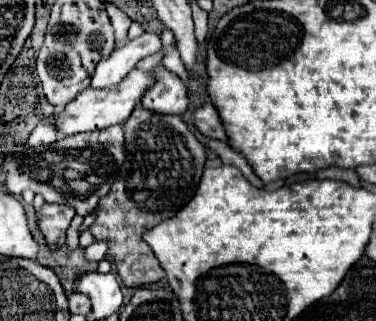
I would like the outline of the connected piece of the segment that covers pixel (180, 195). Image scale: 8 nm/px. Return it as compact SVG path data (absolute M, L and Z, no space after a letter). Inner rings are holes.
M138 105L124 123L124 153L126 153L126 161L120 167L120 175L112 183L108 197L102 197L98 201L98 209L96 209L98 213L90 231L96 241L108 243L106 259L110 259L116 265L116 273L120 275L122 283L126 287L142 287L142 285L158 283L164 277L164 271L156 255L144 243L142 235L148 229L148 225L156 225L158 221L176 215L192 199L204 171L206 149L194 137L194 133L188 129L188 123L182 121L180 115L160 115Z

